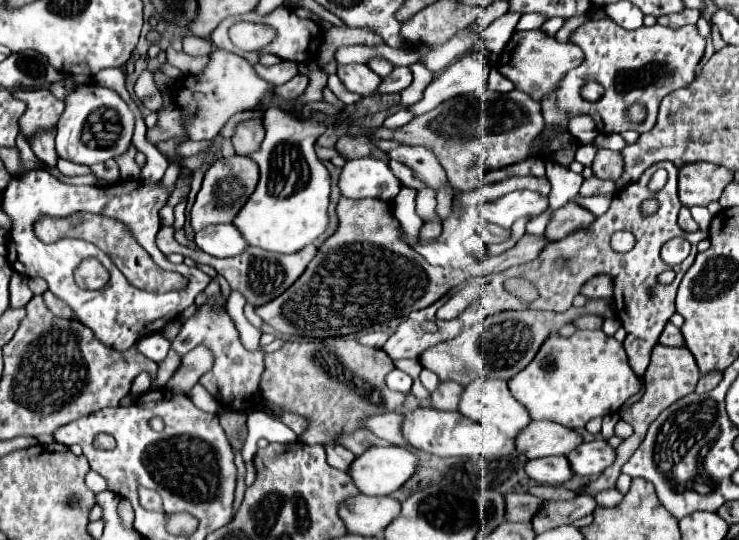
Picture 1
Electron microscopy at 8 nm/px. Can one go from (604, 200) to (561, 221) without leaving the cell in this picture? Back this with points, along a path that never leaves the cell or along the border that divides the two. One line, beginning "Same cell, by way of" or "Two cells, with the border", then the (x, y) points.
Two cells, with the border (573, 202), (578, 202), (579, 204), (581, 204), (582, 207), (585, 207), (586, 209), (588, 209), (588, 211), (591, 211), (597, 218)

